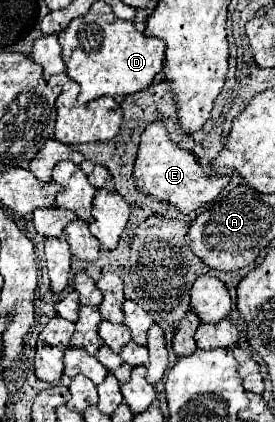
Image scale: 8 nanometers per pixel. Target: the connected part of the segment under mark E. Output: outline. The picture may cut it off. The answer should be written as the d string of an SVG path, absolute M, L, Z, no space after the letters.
M162 120L152 122L142 134L138 158L134 164L134 178L138 188L142 188L146 194L150 194L156 200L166 200L174 204L176 208L180 208L182 214L188 214L198 206L214 200L230 180L226 176L204 174L198 158L192 152L172 142L170 132L166 130L166 124Z

